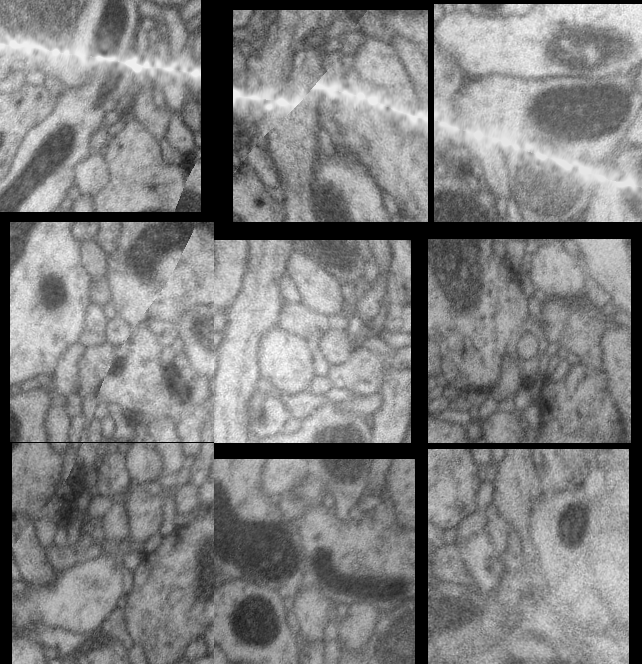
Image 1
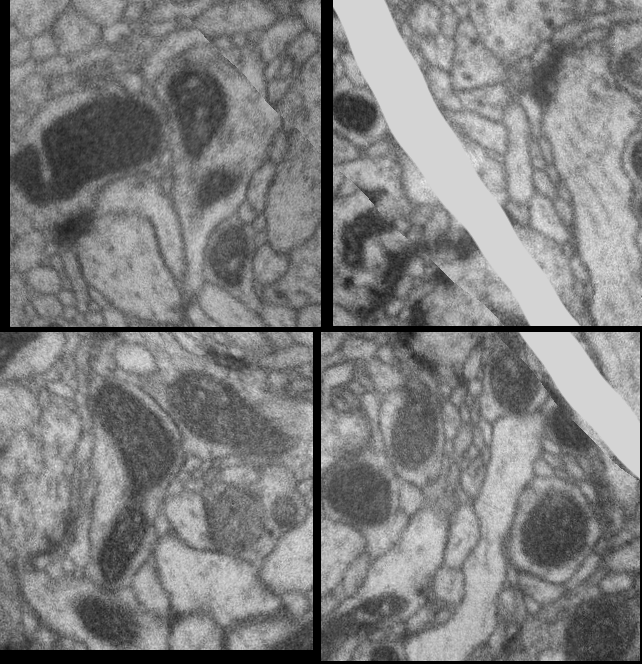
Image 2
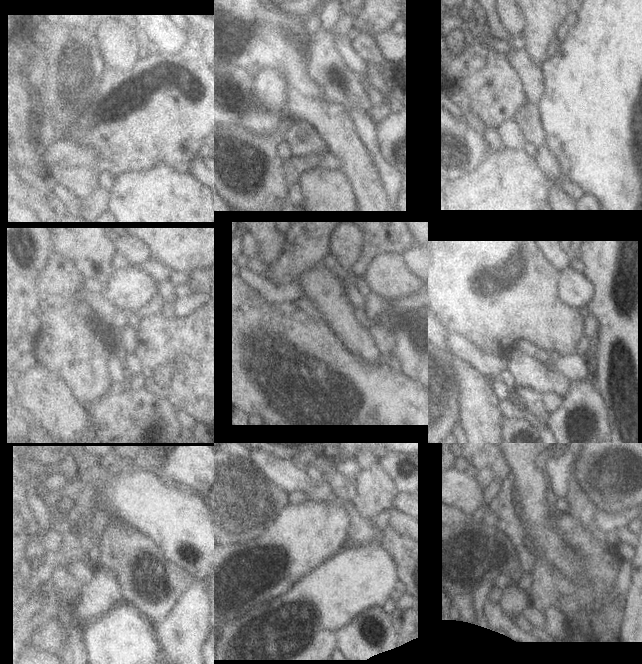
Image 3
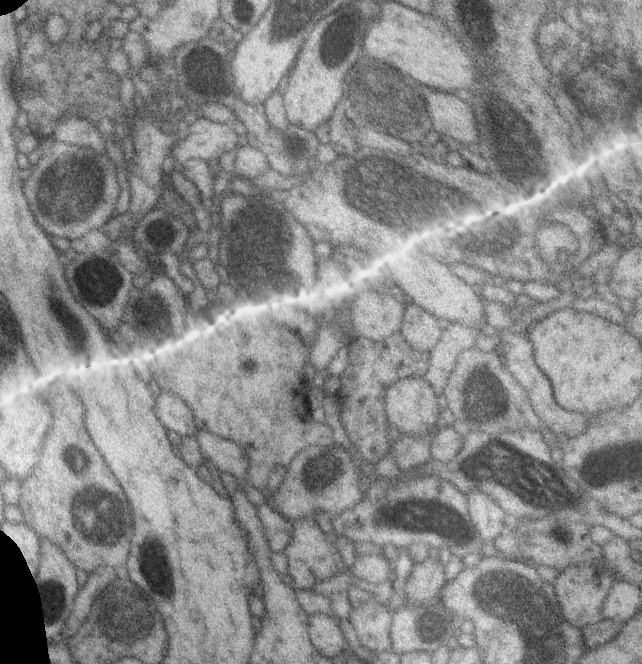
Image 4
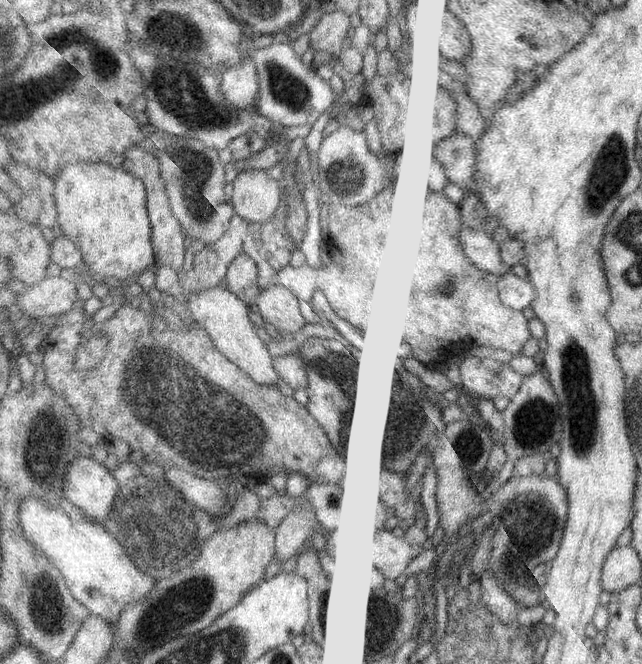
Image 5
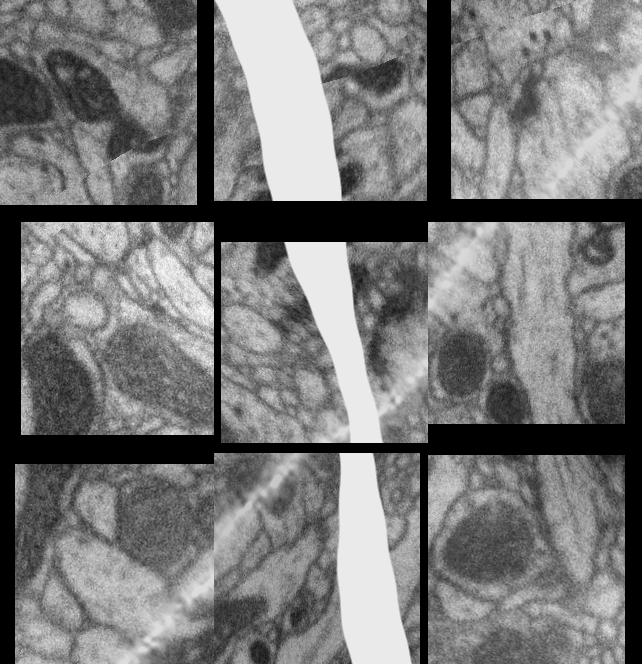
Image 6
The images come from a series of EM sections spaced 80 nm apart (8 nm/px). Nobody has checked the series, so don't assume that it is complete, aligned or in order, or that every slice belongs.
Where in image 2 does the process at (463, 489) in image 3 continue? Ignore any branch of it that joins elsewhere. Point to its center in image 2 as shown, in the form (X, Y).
(466, 525)

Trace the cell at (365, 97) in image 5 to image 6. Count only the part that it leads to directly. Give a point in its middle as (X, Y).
(472, 70)

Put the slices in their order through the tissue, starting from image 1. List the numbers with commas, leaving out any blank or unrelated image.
1, 3, 5, 4, 6, 2

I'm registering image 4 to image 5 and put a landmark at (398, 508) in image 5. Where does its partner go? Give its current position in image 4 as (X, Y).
(224, 178)

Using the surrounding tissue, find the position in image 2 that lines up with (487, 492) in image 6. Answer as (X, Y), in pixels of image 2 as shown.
(546, 477)

